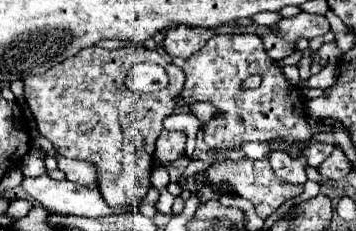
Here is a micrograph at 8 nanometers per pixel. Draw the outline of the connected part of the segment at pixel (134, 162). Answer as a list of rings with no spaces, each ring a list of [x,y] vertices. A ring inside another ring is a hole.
[[[145,45],[125,47],[117,51],[107,51],[101,47],[81,49],[75,57],[61,61],[55,69],[49,69],[43,75],[31,75],[23,79],[25,85],[25,101],[37,121],[41,135],[45,135],[59,155],[69,159],[85,159],[97,165],[97,185],[101,195],[109,205],[127,205],[143,199],[147,189],[151,187],[151,157],[155,153],[155,141],[163,131],[163,119],[175,111],[175,103],[179,93],[183,91],[185,73],[179,71],[177,65],[167,63],[161,53],[155,49],[147,49]],[[143,61],[159,63],[169,73],[169,85],[159,93],[135,93],[127,87],[127,73]]]

